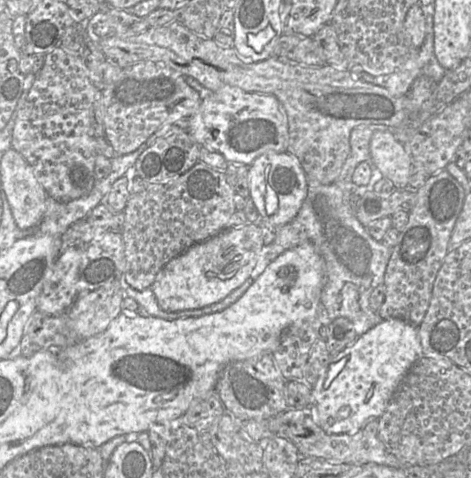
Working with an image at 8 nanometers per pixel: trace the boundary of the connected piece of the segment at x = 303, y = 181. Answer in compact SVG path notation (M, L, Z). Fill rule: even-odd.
M268 151L248 167L250 198L259 215L281 227L295 218L307 196L308 179L299 160L288 151Z

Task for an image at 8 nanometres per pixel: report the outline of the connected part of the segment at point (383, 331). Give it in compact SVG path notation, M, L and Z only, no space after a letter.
M387 319L382 320L375 327L368 330L365 334L359 336L351 345L339 352L335 356L329 357L329 364L323 367L320 371L316 383L311 387L311 406L314 411L317 425L328 435L337 434L355 434L360 431L367 421L370 419L378 419L385 412L392 396L399 387L405 375L408 373L413 364L423 356L423 350L421 347L418 328L406 323L400 319Z

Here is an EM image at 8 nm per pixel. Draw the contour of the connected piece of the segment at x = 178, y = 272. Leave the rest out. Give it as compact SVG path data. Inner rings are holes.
M257 224L230 227L214 237L193 244L171 259L157 273L150 288L158 305L166 312L209 306L224 299L250 277L262 255L263 246Z

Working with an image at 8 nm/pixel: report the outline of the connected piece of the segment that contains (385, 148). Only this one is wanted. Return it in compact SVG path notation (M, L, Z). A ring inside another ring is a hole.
M377 130L370 142L370 162L376 166L383 177L389 179L395 189L408 189L411 175L411 157L406 153L403 144L399 142L390 130Z

